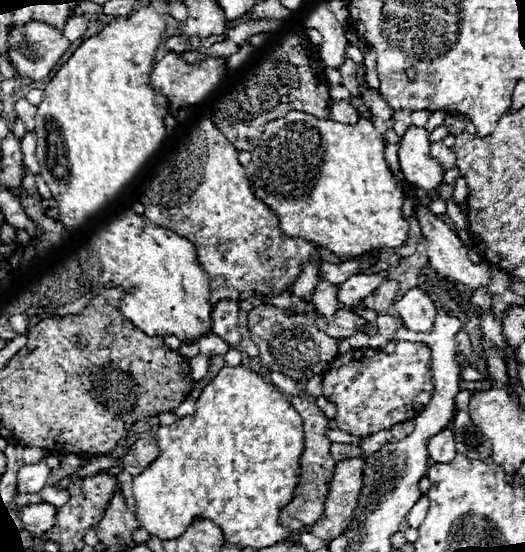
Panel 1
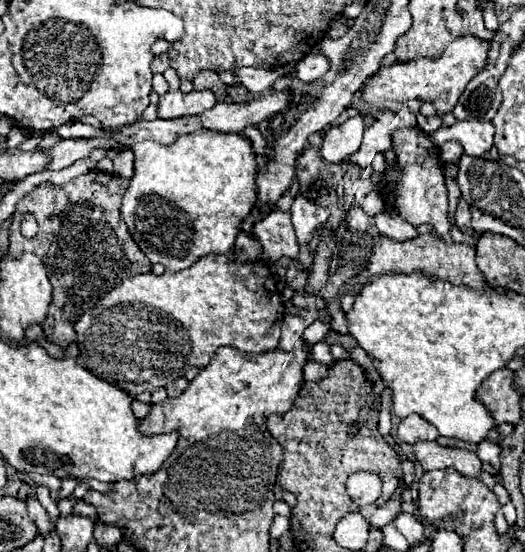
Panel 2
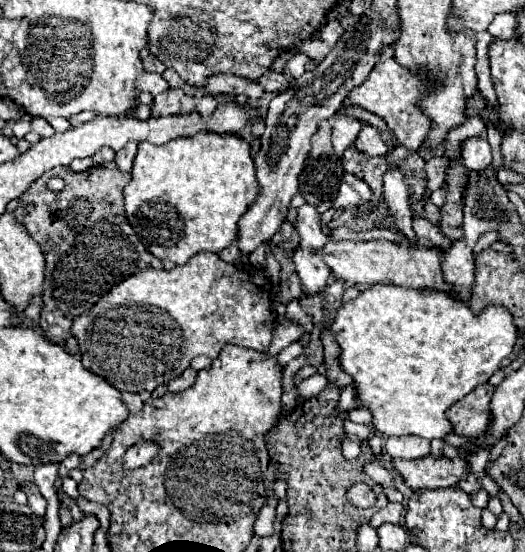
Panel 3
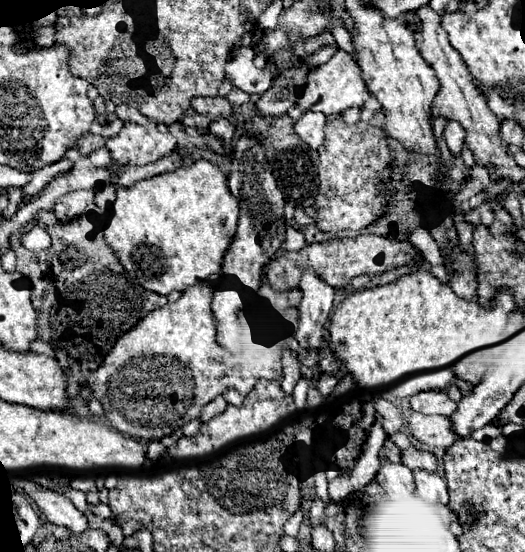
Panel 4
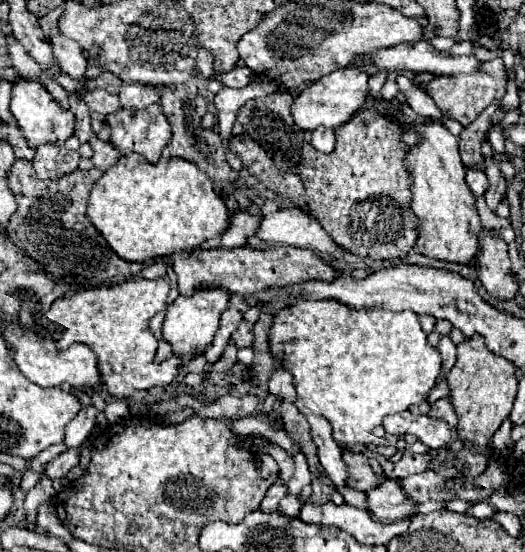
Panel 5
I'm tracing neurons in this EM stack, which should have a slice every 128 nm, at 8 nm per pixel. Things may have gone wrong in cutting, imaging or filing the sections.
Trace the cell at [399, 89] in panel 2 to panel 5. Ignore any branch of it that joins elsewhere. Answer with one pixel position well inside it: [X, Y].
[332, 102]

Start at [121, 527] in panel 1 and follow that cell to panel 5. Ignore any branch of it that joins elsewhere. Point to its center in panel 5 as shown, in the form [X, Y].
[360, 475]

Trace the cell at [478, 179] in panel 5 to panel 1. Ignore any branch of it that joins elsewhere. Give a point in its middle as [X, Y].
[440, 447]

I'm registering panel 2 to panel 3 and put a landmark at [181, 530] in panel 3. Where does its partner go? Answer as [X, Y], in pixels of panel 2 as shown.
[176, 538]

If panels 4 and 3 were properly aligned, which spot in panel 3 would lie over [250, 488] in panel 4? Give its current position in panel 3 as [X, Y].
[207, 499]

